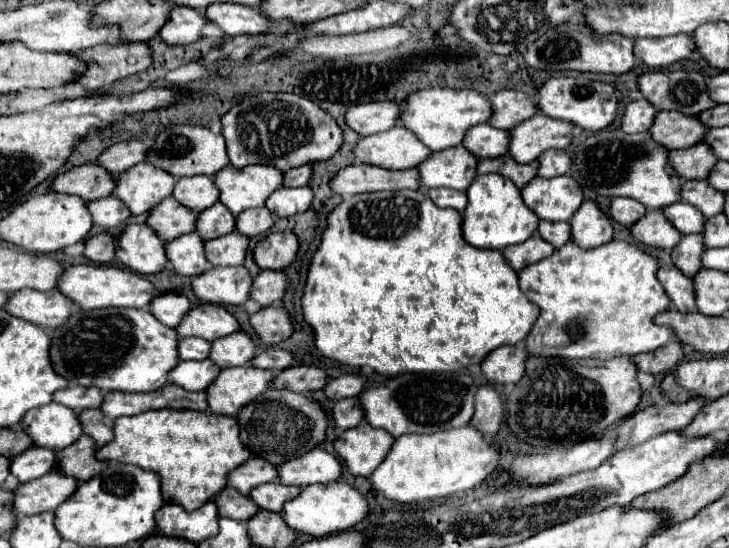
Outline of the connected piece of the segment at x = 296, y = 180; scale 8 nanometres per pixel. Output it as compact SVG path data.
M298 166L298 168L288 170L288 172L284 174L284 186L288 186L288 188L306 186L308 180L310 180L310 172L312 172L310 166Z

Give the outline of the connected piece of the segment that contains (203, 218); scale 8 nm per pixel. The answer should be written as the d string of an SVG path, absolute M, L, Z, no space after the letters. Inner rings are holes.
M216 202L198 214L196 232L204 240L218 238L218 236L224 236L234 230L234 220L236 218L228 212L228 208L224 208L220 202Z

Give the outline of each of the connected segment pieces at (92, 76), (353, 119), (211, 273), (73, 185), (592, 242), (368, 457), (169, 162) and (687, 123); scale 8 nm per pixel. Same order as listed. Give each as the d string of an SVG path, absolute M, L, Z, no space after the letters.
M118 42L118 44L104 44L96 48L88 48L88 52L74 52L82 60L88 60L88 72L80 76L80 84L88 90L96 90L102 86L108 86L116 80L122 80L126 76L138 74L146 70L152 64L152 48L146 42Z
M364 102L344 114L344 122L360 136L384 132L398 122L400 106L394 102Z
M244 266L212 268L192 278L192 292L202 302L240 306L248 300L252 278Z
M98 164L76 166L64 174L58 174L50 184L52 192L80 196L84 202L106 198L112 194L112 188L114 188L114 178Z
M592 200L582 202L582 206L574 212L570 226L572 226L572 242L588 250L608 244L614 232L608 216L602 214Z
M360 422L336 438L334 450L344 460L350 474L370 476L388 454L392 440L394 438L388 436L388 432L380 432L370 424Z
M168 126L166 130L158 132L154 138L154 146L146 152L146 162L172 174L174 178L182 176L214 176L224 166L228 166L228 154L224 146L224 138L220 134L212 134L208 128L202 126Z
M658 112L648 132L660 146L680 150L698 144L706 130L708 128L700 124L696 116L684 116L682 112Z

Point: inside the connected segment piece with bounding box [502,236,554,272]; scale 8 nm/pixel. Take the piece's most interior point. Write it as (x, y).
(534, 249)

